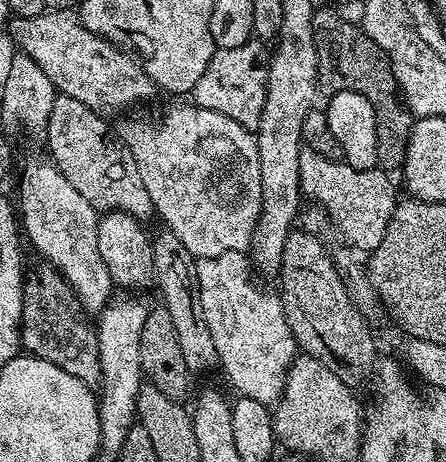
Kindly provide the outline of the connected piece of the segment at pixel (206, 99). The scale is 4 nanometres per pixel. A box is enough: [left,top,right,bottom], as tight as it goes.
[194,38,271,130]

